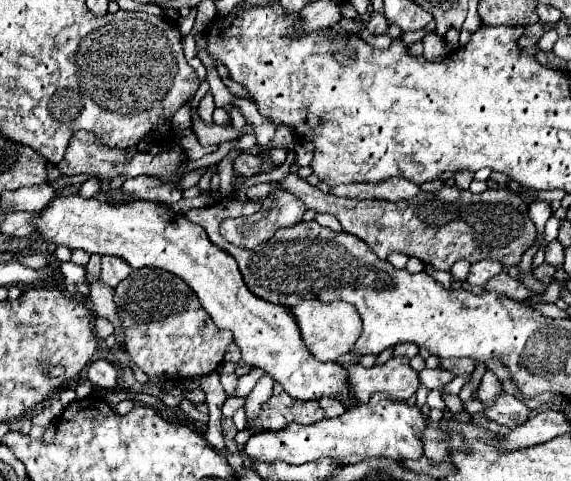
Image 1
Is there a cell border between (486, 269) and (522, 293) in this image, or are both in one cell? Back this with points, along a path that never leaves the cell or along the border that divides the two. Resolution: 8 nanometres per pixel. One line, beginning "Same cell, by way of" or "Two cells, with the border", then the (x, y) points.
Two cells, with the border (485, 289), (487, 282), (491, 280), (493, 276), (497, 276), (497, 274), (500, 274), (503, 271)

